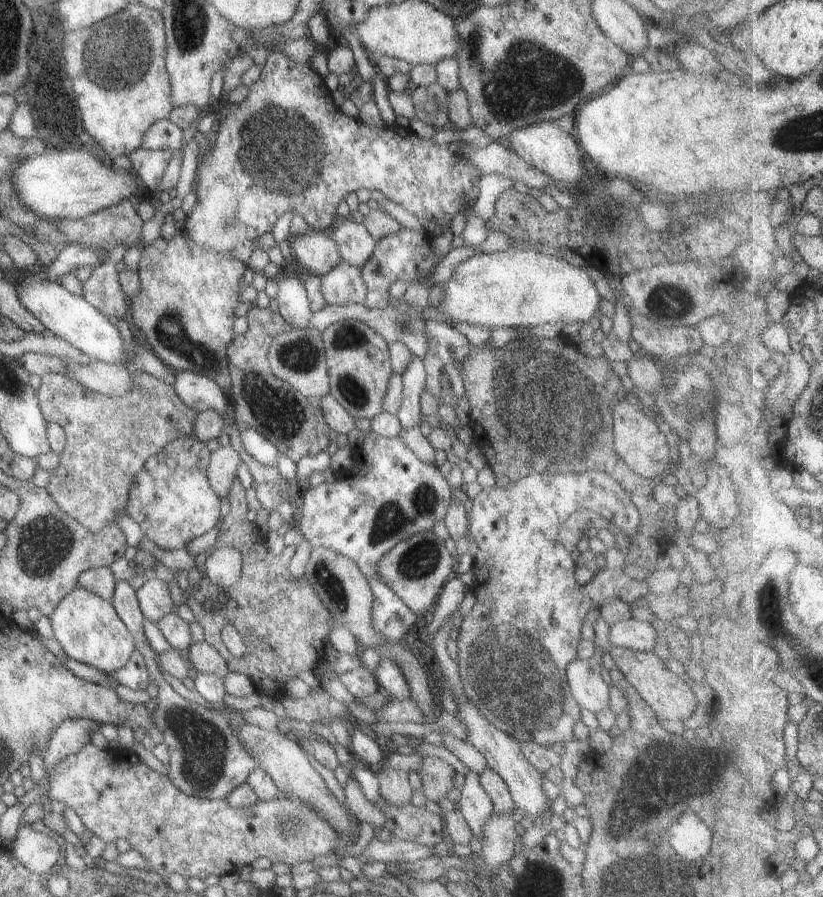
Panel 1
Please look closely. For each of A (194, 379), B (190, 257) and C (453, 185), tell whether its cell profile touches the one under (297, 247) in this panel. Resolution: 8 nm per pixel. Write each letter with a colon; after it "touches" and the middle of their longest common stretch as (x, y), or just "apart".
A: apart
B: apart
C: touches (318, 230)

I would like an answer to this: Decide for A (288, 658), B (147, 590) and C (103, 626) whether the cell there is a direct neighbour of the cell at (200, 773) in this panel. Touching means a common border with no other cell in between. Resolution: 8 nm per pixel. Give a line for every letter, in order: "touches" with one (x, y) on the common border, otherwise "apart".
A: apart
B: touches (138, 606)
C: touches (122, 623)

